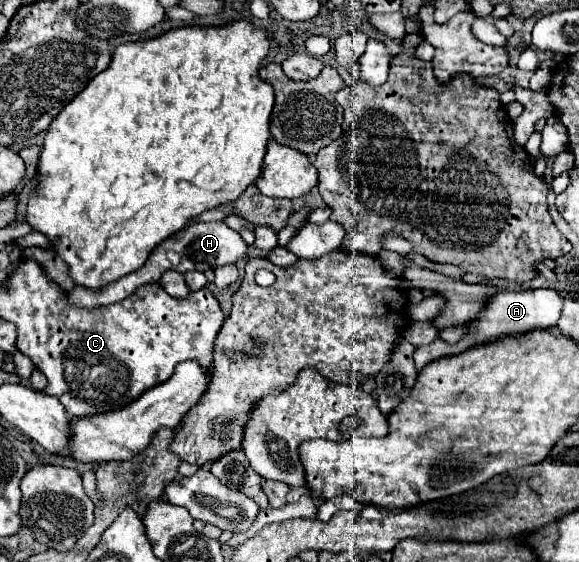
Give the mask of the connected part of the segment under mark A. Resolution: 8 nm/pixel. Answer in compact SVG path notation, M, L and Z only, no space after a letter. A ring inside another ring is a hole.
M540 288L540 290L504 290L486 306L486 310L482 312L482 316L476 322L470 322L470 334L464 340L460 340L458 344L446 344L444 340L438 338L428 346L416 348L416 352L414 352L416 368L422 370L432 360L464 352L472 346L484 344L488 340L496 340L506 334L522 334L522 332L530 332L536 328L556 328L560 310L562 310L562 298L554 290L544 290L544 288Z

